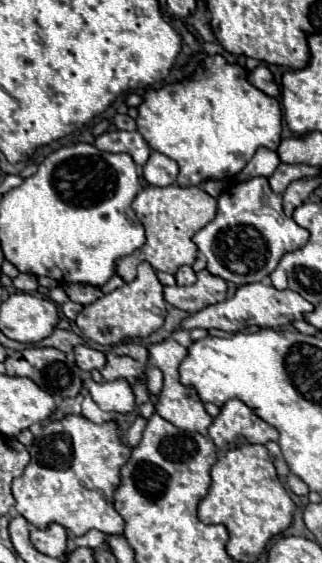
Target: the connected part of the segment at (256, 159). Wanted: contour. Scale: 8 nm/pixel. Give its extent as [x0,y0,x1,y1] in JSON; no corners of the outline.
[236,150,280,180]

